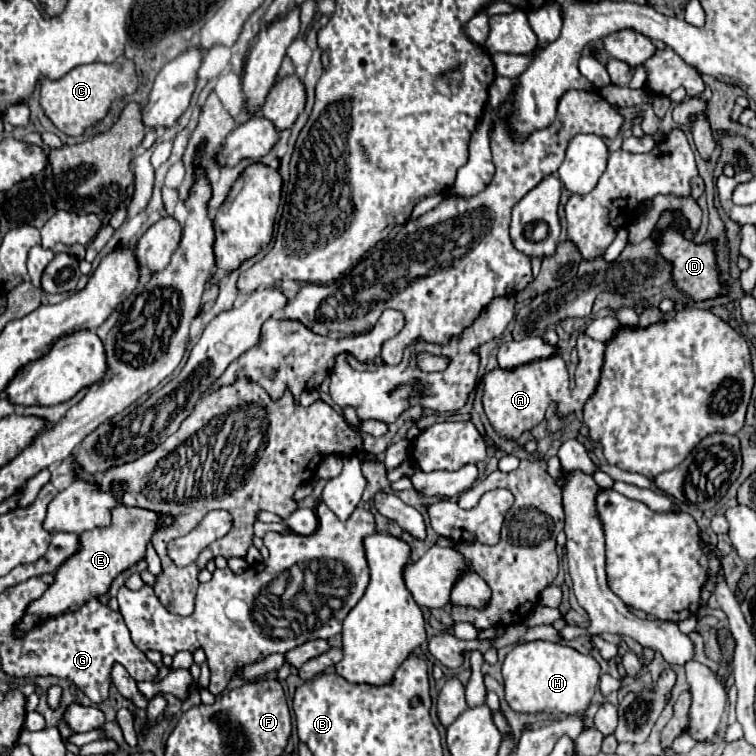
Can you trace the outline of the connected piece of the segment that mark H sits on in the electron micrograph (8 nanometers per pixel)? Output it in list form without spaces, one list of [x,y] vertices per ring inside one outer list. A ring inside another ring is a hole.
[[[523,642],[507,654],[503,662],[505,678],[505,698],[509,706],[517,712],[527,714],[583,714],[597,690],[599,664],[593,656],[581,654],[575,648],[557,642]]]

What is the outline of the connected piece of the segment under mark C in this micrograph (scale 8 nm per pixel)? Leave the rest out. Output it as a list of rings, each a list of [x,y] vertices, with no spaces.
[[[119,56],[113,64],[85,64],[85,66],[77,66],[73,68],[69,74],[65,74],[59,80],[43,80],[41,82],[41,108],[47,114],[47,118],[65,134],[69,136],[81,136],[89,126],[97,124],[99,120],[105,118],[105,114],[109,112],[109,106],[117,100],[117,98],[125,98],[131,96],[137,90],[137,74],[135,74],[135,64],[133,60]]]

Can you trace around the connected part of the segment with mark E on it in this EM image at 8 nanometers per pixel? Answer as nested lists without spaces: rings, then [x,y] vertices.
[[[119,506],[117,510],[113,510],[113,522],[109,528],[97,528],[81,534],[81,550],[61,564],[61,568],[55,572],[53,586],[49,586],[49,590],[39,600],[31,602],[27,616],[17,626],[17,634],[31,630],[45,618],[59,612],[77,610],[77,606],[87,602],[91,596],[105,594],[117,574],[145,558],[145,544],[151,540],[153,530],[157,528],[157,520],[159,524],[169,524],[169,518],[161,518],[159,514],[153,514],[149,510]]]

